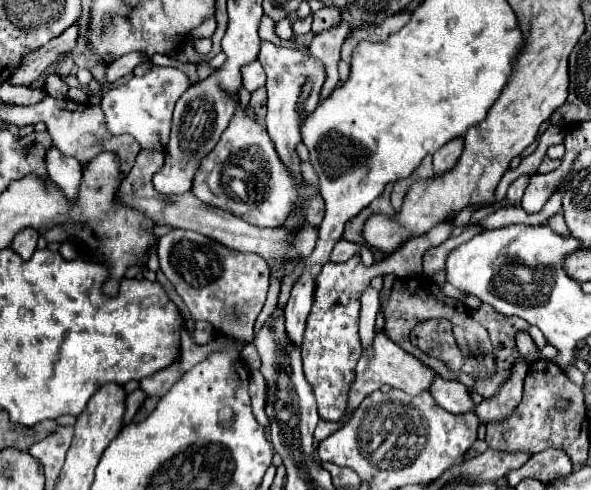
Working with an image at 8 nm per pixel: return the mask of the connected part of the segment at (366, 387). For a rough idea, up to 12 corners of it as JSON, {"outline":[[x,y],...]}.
{"outline":[[384,332],[356,366],[348,410],[384,384],[430,390],[438,374]]}

